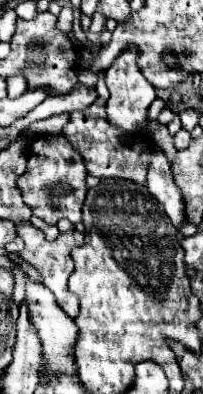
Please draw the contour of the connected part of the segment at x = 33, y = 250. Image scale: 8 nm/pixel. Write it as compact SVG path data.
M29 221L18 222L16 232L18 232L18 236L22 237L25 243L24 249L20 252L20 258L24 258L28 264L32 264L34 268L38 268L40 274L44 274L42 284L48 286L54 292L57 304L62 310L72 319L75 319L79 314L79 298L69 292L69 290L66 290L66 282L68 282L70 274L74 272L74 262L70 258L70 250L76 246L76 234L74 232L60 234L56 240L50 242L50 240L46 240L43 232L34 228Z

